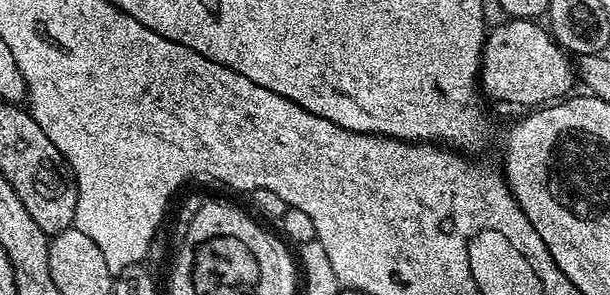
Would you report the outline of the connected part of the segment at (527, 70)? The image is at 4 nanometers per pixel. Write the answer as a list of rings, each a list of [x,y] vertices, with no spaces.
[[[506,18],[504,22],[486,34],[481,54],[480,90],[490,100],[522,103],[525,109],[536,109],[564,100],[574,90],[574,60],[540,22],[515,18]]]

